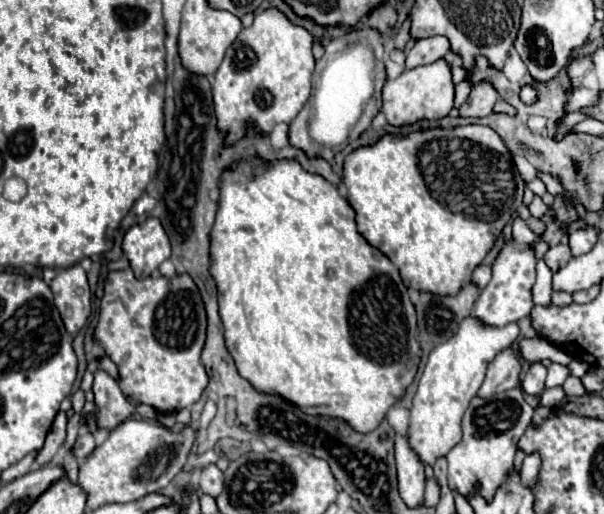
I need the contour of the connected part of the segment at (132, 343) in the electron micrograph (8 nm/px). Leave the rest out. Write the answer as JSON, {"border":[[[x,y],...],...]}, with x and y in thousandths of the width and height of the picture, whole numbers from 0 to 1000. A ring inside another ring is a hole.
{"border":[[[195,525],[182,529],[172,549],[172,576],[166,595],[166,623],[159,634],[159,661],[169,665],[172,685],[185,696],[185,704],[199,720],[199,755],[222,786],[238,782],[262,802],[288,802],[298,794],[311,794],[331,778],[334,759],[344,747],[341,720],[331,704],[331,685],[341,665],[341,603],[325,560],[321,545],[311,533],[295,533],[288,541],[275,537],[245,537],[228,545],[222,529]]]}

